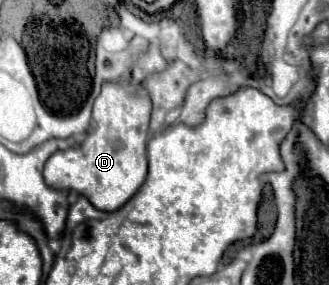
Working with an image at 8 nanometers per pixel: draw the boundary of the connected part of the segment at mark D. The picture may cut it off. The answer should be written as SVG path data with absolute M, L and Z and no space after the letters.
M104 83L94 109L116 109L114 113L96 113L96 121L88 131L88 139L72 149L56 151L44 165L44 181L52 189L76 191L88 197L100 211L116 211L132 193L140 189L148 173L146 143L150 123L150 97L142 87L132 89L130 83Z

